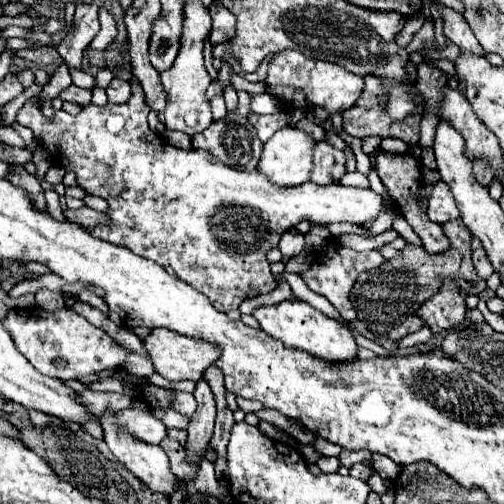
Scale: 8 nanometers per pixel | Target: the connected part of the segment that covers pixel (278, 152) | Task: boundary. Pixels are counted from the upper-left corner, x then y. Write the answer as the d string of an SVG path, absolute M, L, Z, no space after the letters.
M284 127L264 143L258 171L268 177L272 185L296 187L308 181L312 169L314 141L300 129Z

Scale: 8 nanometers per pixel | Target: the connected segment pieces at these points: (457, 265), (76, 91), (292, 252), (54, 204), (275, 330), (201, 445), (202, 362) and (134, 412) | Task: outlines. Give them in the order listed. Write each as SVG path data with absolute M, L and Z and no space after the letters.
M460 219L448 221L442 225L444 235L450 239L452 247L446 253L440 255L428 255L422 247L418 245L406 245L402 251L402 257L398 259L388 259L380 269L372 269L368 273L362 273L358 281L352 287L350 301L358 313L360 321L372 321L372 323L388 323L388 325L398 325L402 323L410 313L414 313L424 301L428 301L436 291L442 287L446 279L454 279L458 287L462 289L462 295L480 295L486 289L486 281L480 279L472 267L470 255L470 241L472 235L464 227Z
M70 85L68 89L64 89L64 91L60 93L60 99L62 99L62 101L78 103L80 107L86 107L86 105L92 101L92 91L82 89L82 87L76 87L76 85Z
M290 229L286 231L282 237L280 237L280 243L278 243L278 249L282 251L284 257L296 257L304 251L306 243L304 243L304 235L298 233L296 229Z
M48 189L44 193L47 202L48 212L58 221L64 221L65 217L60 206L59 195L53 189Z
M282 301L278 305L270 305L270 307L260 307L252 313L260 327L274 339L282 341L286 347L290 349L302 349L308 351L310 355L326 361L326 363L350 363L358 359L358 345L352 337L352 333L342 327L338 321L326 317L324 313L320 313L318 309L314 309L312 305L304 303L304 301Z
M200 379L196 383L194 397L198 401L198 409L192 415L192 423L186 429L188 431L188 459L196 461L196 455L204 455L210 439L212 439L212 429L214 429L214 417L216 417L216 401L210 385Z
M152 329L152 333L144 339L144 347L152 357L156 373L166 377L168 381L182 381L182 379L198 381L220 355L220 347L212 347L212 343L200 343L198 339L188 339L186 335L168 329Z
M142 397L134 399L134 407L116 411L116 423L132 433L136 439L150 445L160 445L168 437L166 425L158 417L154 417Z

